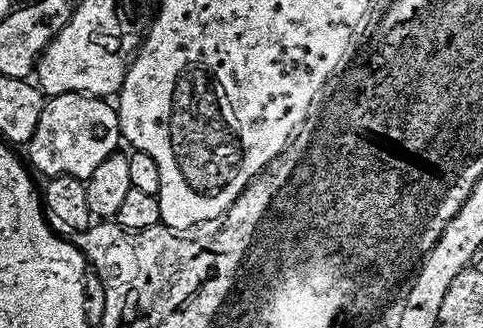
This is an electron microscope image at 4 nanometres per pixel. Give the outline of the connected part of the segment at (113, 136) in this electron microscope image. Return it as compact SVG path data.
M69 92L49 97L42 105L40 122L36 122L36 130L28 145L30 160L36 171L43 172L43 177L75 176L83 182L90 177L92 170L96 170L96 166L100 166L100 162L104 162L104 158L119 151L119 148L120 133L115 105L97 96L88 96L84 92Z

